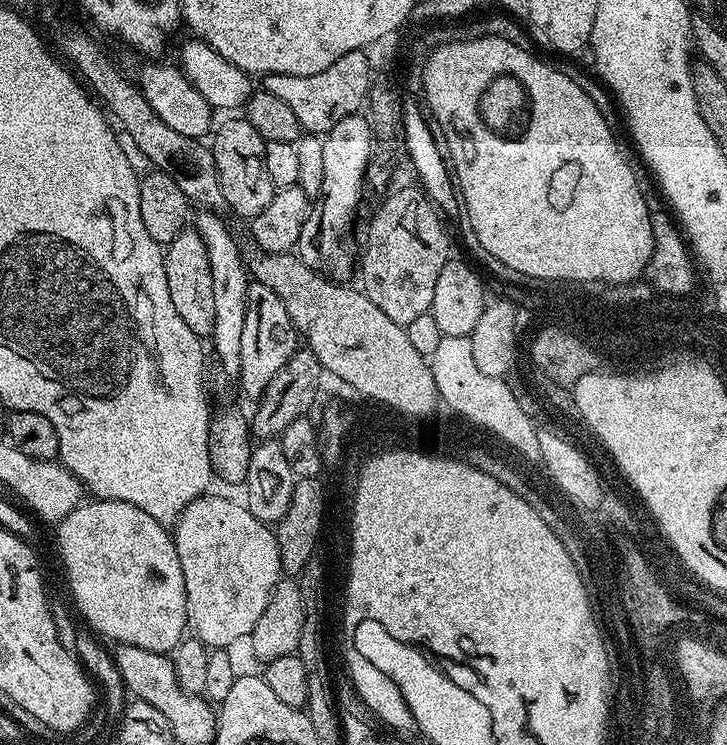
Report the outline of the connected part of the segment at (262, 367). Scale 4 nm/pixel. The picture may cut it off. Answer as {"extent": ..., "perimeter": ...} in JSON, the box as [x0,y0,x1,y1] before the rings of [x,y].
{"extent":[238,283,298,402],"perimeter":[[[249,283],[238,387],[252,399],[252,402],[259,401],[266,386],[270,386],[274,374],[278,374],[278,370],[286,366],[286,362],[296,353],[297,347],[298,333],[290,322],[290,314],[286,314],[286,306],[282,306],[282,298],[278,298],[278,294],[270,290],[270,286]]]}

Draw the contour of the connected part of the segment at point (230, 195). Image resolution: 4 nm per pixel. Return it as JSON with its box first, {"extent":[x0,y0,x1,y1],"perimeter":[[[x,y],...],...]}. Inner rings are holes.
{"extent":[210,118,276,218],"perimeter":[[[246,118],[228,120],[220,129],[215,129],[210,140],[210,147],[214,154],[214,166],[218,170],[218,186],[222,186],[222,198],[225,205],[233,208],[240,216],[251,218],[262,214],[266,206],[270,206],[270,198],[276,192],[270,174],[266,174],[264,165],[264,145],[266,141],[250,126]]]}

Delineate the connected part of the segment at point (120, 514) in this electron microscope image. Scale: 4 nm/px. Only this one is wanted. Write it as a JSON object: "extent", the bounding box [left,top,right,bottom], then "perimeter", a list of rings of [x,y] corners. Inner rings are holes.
{"extent":[54,498,188,654],"perimeter":[[[92,498],[66,514],[66,518],[55,525],[54,532],[76,608],[97,637],[105,636],[108,640],[116,640],[117,645],[140,646],[142,650],[165,654],[171,653],[185,639],[188,624],[186,582],[182,578],[182,562],[178,562],[173,533],[167,527],[130,502]],[[135,616],[140,616],[140,621],[136,621]]]}

